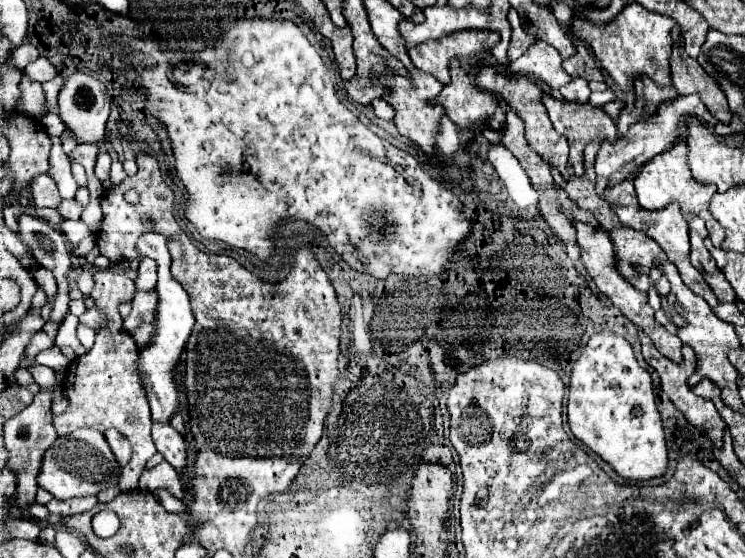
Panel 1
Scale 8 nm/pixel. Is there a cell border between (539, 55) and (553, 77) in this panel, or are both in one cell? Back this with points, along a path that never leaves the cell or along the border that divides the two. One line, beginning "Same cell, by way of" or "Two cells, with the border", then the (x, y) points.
Same cell, by way of (543, 67)

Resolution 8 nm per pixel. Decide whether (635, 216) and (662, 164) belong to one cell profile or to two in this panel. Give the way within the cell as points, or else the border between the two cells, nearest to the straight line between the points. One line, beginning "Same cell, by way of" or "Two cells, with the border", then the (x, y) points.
Two cells, with the border (631, 179), (641, 207), (649, 211), (658, 211), (663, 210), (671, 201), (676, 201), (679, 202), (681, 213), (683, 214)

